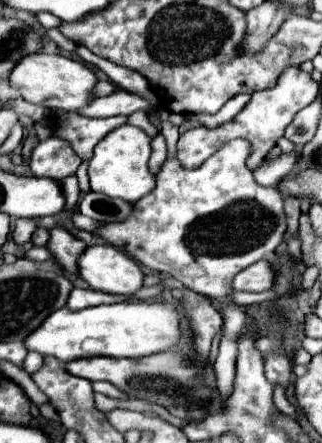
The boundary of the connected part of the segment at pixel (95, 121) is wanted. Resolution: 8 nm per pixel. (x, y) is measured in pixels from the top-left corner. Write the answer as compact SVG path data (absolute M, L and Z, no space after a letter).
M67 114L67 122L55 128L55 136L69 140L73 150L83 158L91 160L93 148L99 140L103 140L111 130L123 126L127 122L125 116L113 118L83 118L79 114Z

